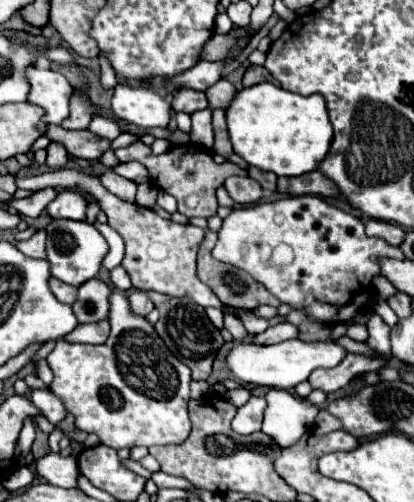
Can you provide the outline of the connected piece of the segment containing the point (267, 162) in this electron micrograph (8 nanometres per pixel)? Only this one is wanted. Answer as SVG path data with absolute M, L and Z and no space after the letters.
M261 82L251 88L243 88L237 92L231 108L227 110L227 128L231 136L233 150L251 166L261 170L275 172L277 176L301 176L319 168L319 162L329 154L333 140L333 126L329 122L329 114L325 108L325 100L321 94L301 96L271 82Z

